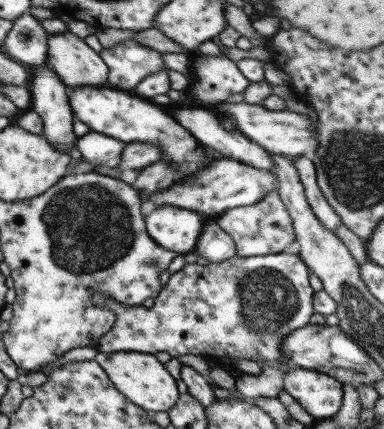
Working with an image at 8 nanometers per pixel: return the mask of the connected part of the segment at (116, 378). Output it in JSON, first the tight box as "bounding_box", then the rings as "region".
{"bounding_box":[93,352,180,413],"region":[[[96,352],[93,360],[105,371],[112,386],[131,401],[135,406],[151,413],[167,412],[180,394],[176,380],[169,375],[163,363],[157,361],[152,354],[142,352]]]}

